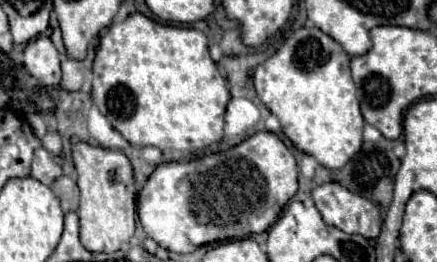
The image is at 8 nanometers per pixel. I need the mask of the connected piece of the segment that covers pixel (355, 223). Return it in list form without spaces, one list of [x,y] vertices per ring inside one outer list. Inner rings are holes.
[[[339,182],[315,186],[311,196],[327,226],[335,226],[347,234],[361,234],[365,238],[379,236],[381,214],[371,200],[355,196]]]

